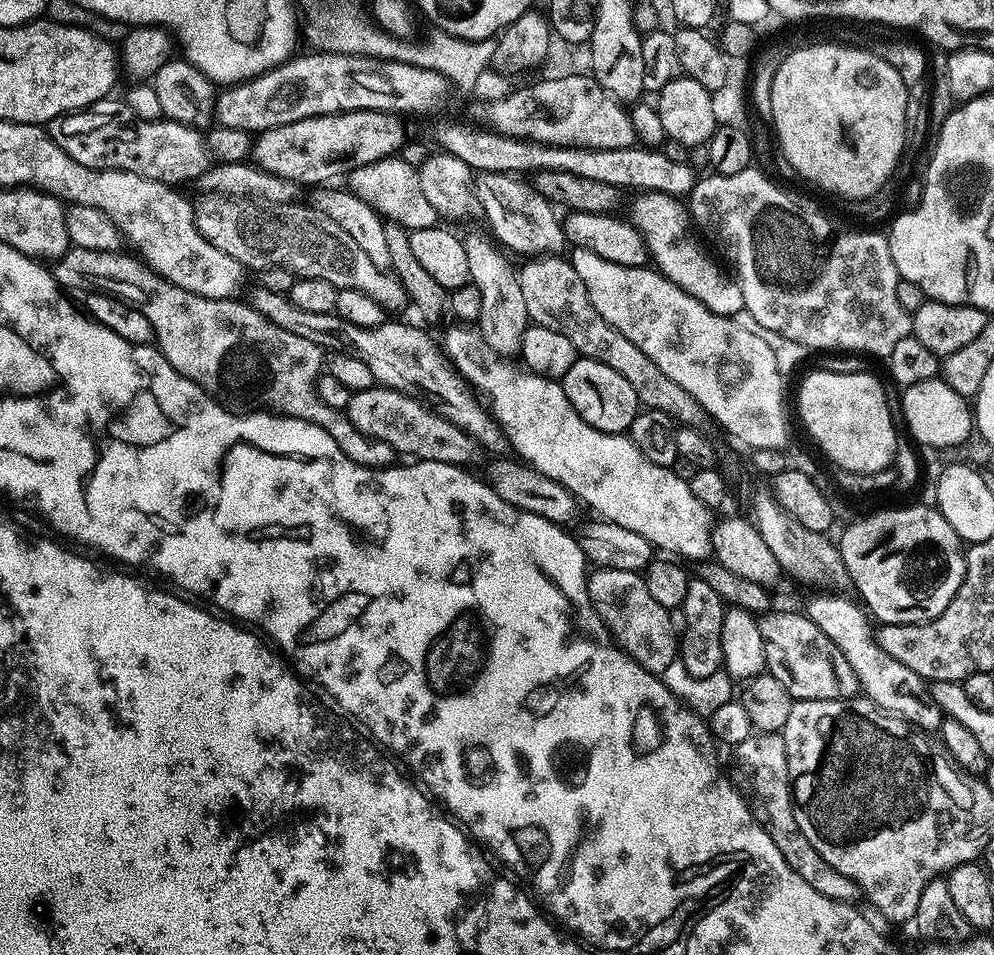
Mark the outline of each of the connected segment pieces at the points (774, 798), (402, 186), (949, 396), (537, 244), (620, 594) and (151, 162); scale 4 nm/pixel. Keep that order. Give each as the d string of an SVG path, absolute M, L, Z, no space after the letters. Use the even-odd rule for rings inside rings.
M756 732L746 742L735 745L736 752L736 776L734 783L740 789L745 800L750 802L752 816L764 827L766 834L778 846L782 858L806 883L814 886L818 894L826 894L831 900L843 900L845 902L855 901L858 896L856 883L834 870L810 846L806 834L802 834L797 809L792 803L792 785L788 779L788 759L786 758L786 742L779 732Z
M403 155L387 156L378 162L370 162L366 166L356 168L350 174L351 192L362 198L375 212L385 219L394 220L409 230L426 230L437 227L438 217L434 206L422 191L420 173L415 163L403 160Z
M943 378L914 382L914 386L903 389L902 395L904 397L900 400L900 412L904 415L904 424L913 437L908 436L917 445L925 444L928 448L943 450L965 444L973 435L974 408L969 397L958 394L958 390L950 390Z
M481 172L475 177L476 202L479 211L484 211L484 216L492 227L491 235L509 253L517 252L520 258L563 253L563 248L566 248L564 225L561 217L556 217L553 202L529 181L527 184L524 180L527 179L510 172Z
M596 568L588 573L588 597L594 610L608 627L617 648L621 648L647 672L663 674L670 662L678 659L678 628L672 625L673 613L646 590L639 572Z
M105 98L98 103L83 109L82 116L88 120L96 120L96 128L80 129L68 132L62 137L64 149L73 156L78 163L91 168L109 168L110 170L122 170L130 174L138 174L147 180L157 180L163 184L181 186L187 180L199 181L200 175L207 172L213 163L214 157L208 151L208 141L195 127L181 124L176 120L161 118L159 120L140 120L130 110L130 106L124 104L123 99Z

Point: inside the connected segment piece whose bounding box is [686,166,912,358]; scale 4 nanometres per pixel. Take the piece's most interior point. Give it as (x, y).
(843, 293)

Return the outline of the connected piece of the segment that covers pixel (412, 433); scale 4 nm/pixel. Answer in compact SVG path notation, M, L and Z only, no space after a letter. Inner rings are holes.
M373 386L361 392L353 392L346 411L350 422L354 422L358 430L367 436L382 438L382 442L390 442L397 454L404 455L405 452L408 458L472 466L482 453L479 441L454 426L454 422L436 415L427 403L421 402L415 395Z

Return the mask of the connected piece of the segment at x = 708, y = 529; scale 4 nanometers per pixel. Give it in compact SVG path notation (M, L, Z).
M456 327L460 328L452 328L445 334L442 351L460 379L475 389L485 401L488 399L492 403L492 419L503 432L505 441L516 447L515 455L523 463L546 474L546 478L554 478L559 484L566 486L566 490L570 490L573 496L583 503L585 500L596 511L597 517L614 522L618 526L626 526L626 530L634 530L634 534L642 534L642 538L652 543L653 549L660 551L661 548L664 551L661 553L685 556L680 557L685 561L703 561L703 556L707 557L711 553L713 523L708 520L710 512L702 506L702 502L698 502L698 498L694 498L694 494L690 494L687 480L678 478L678 474L674 474L671 468L654 466L654 462L650 462L627 435L603 432L590 427L578 414L578 410L570 406L561 381L535 376L519 363L498 356L475 327Z

